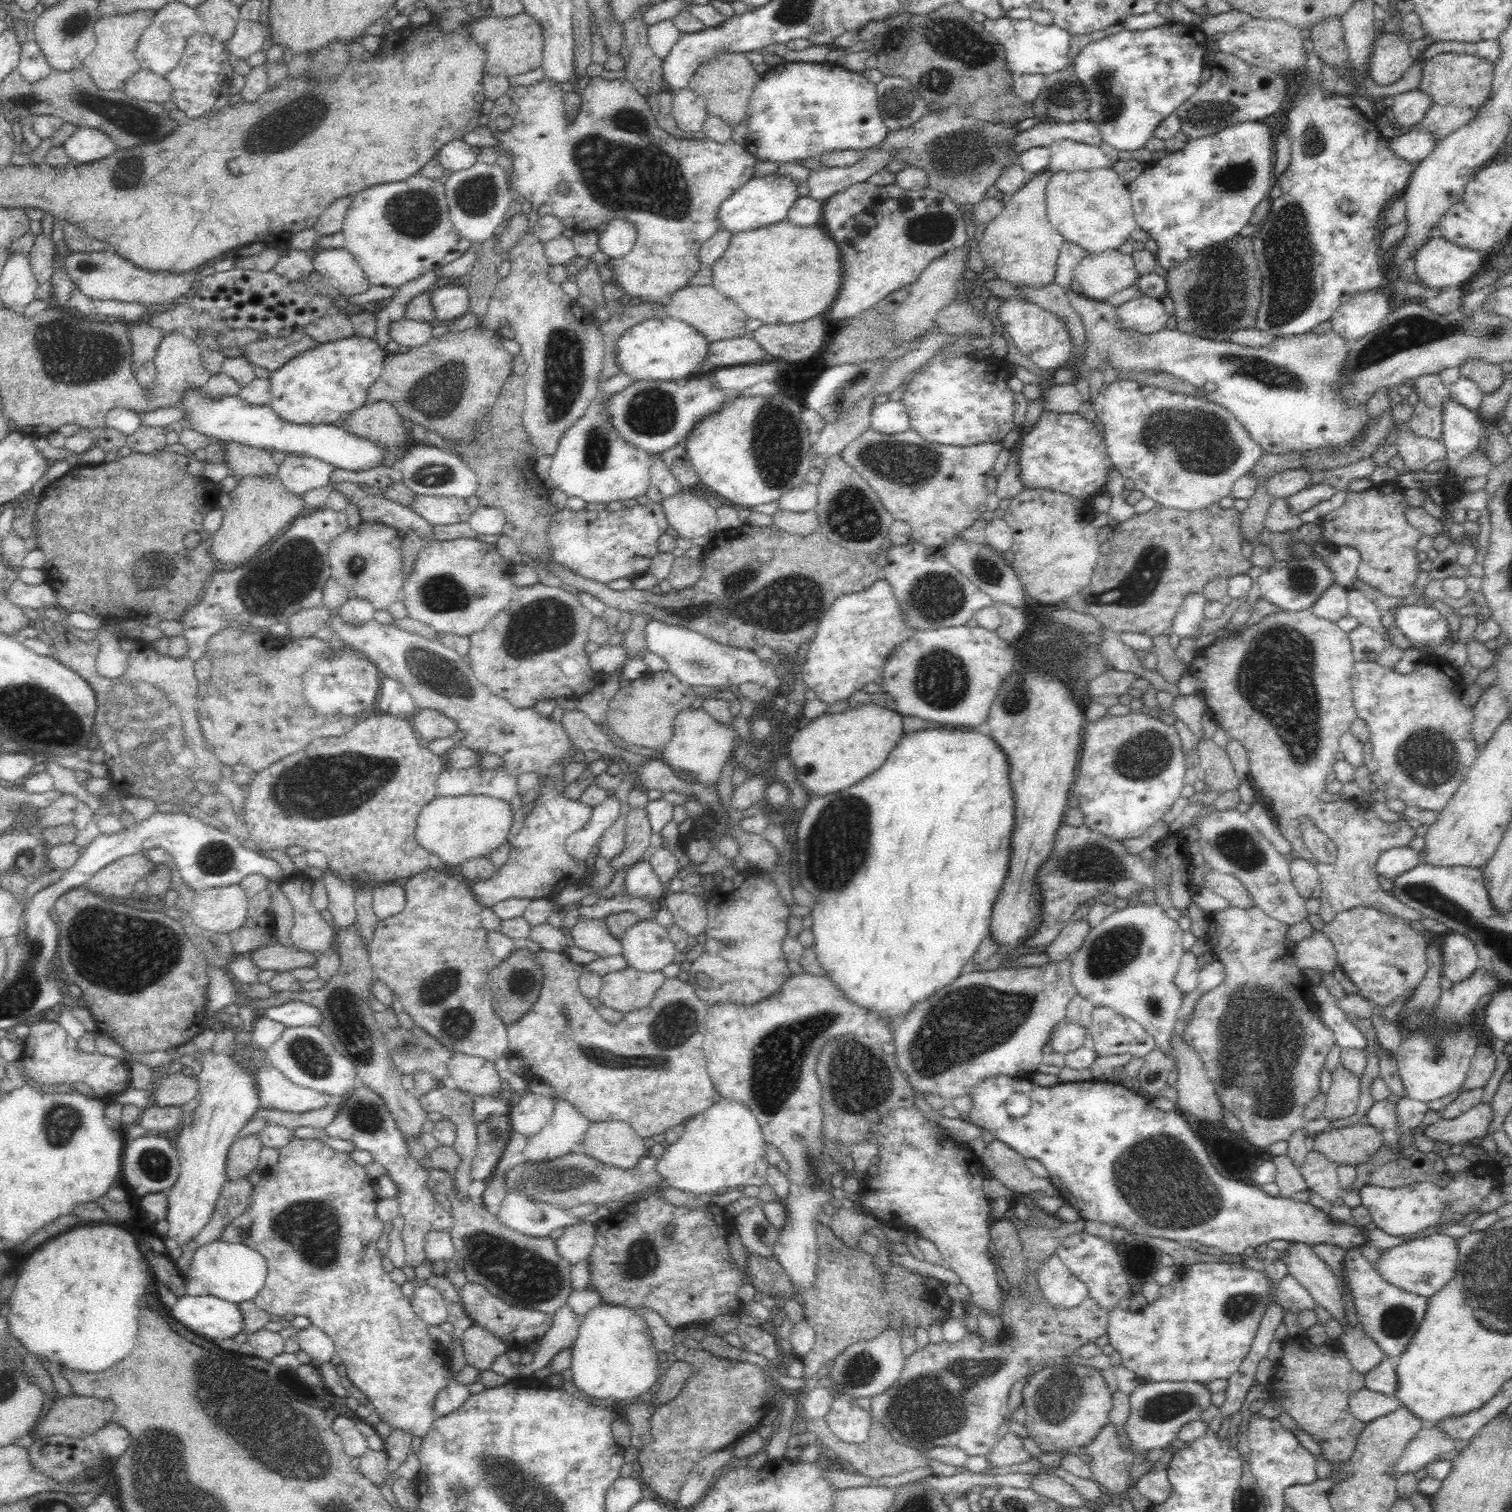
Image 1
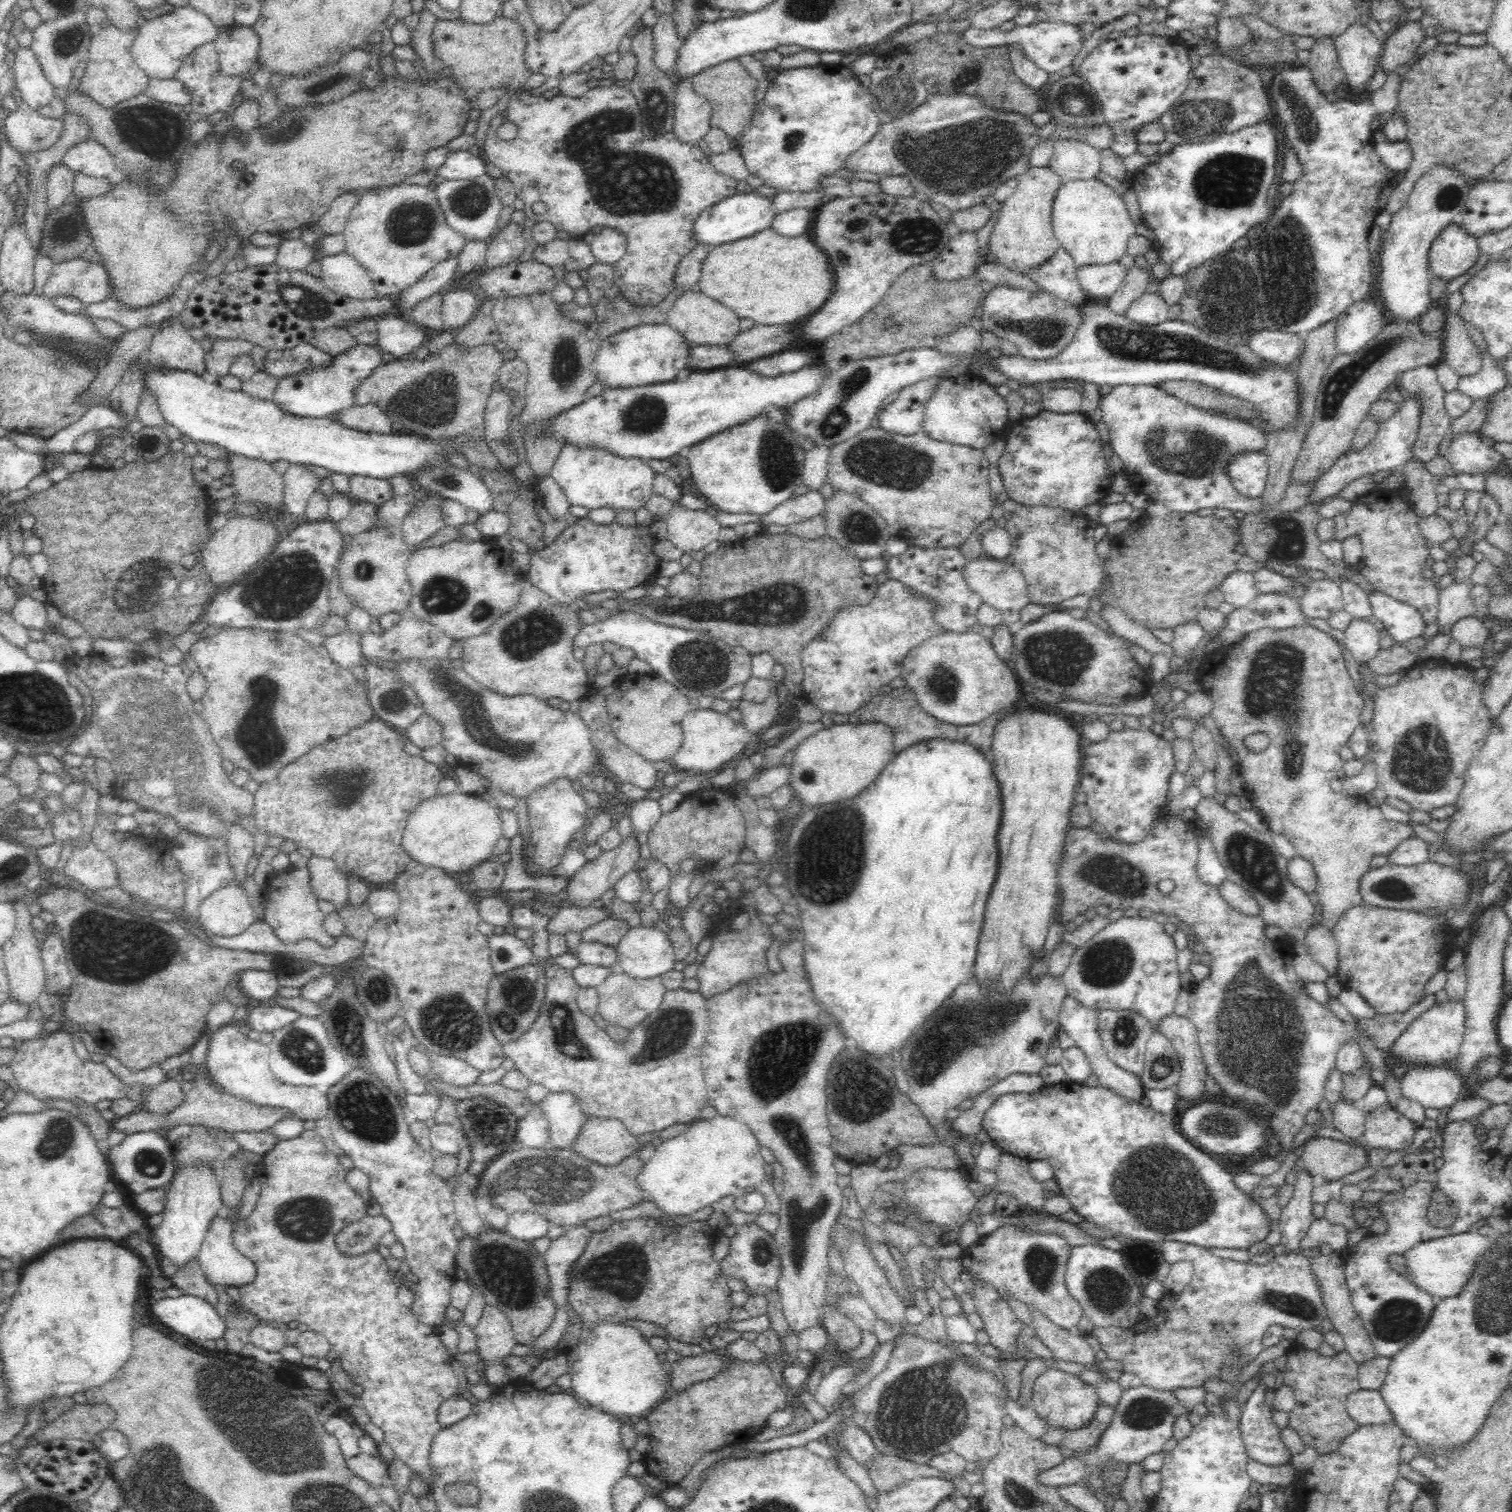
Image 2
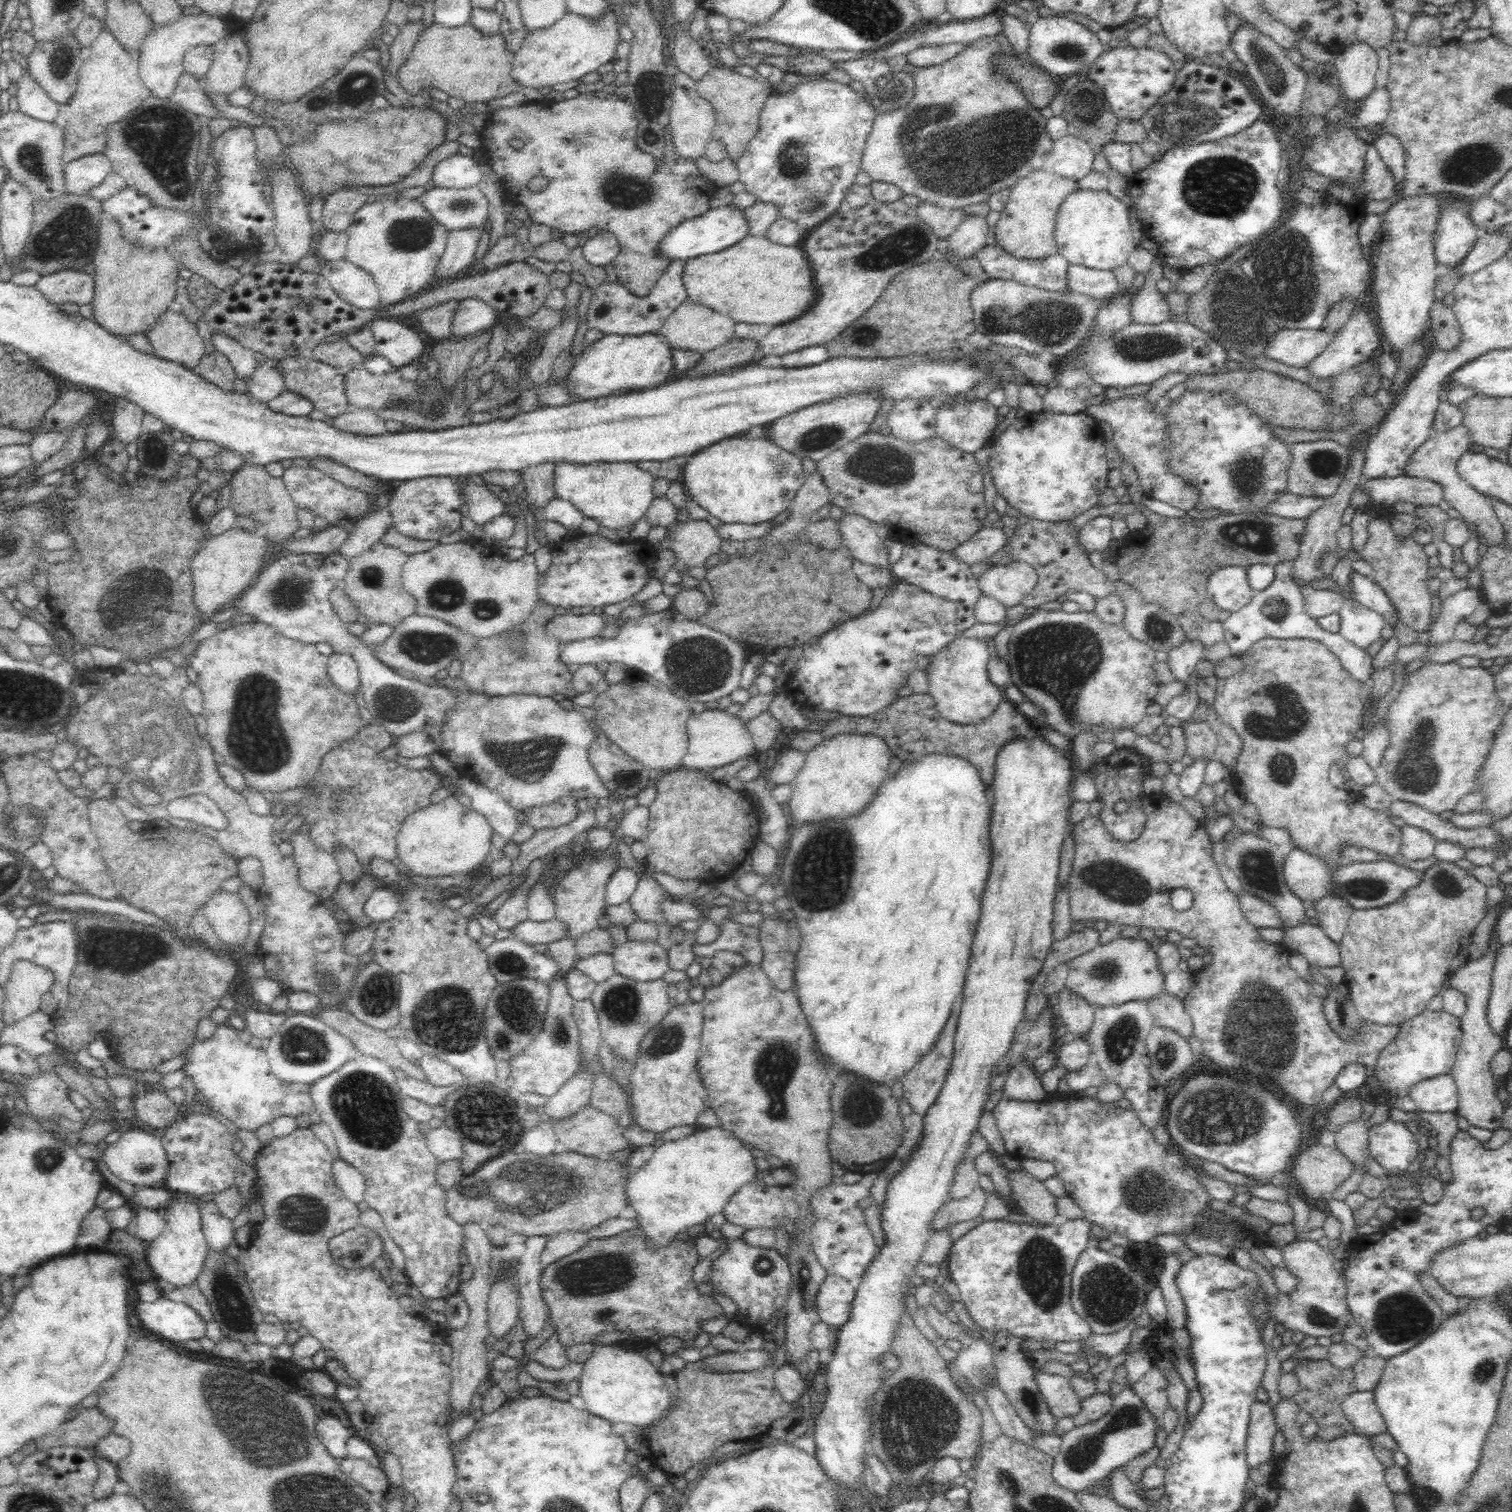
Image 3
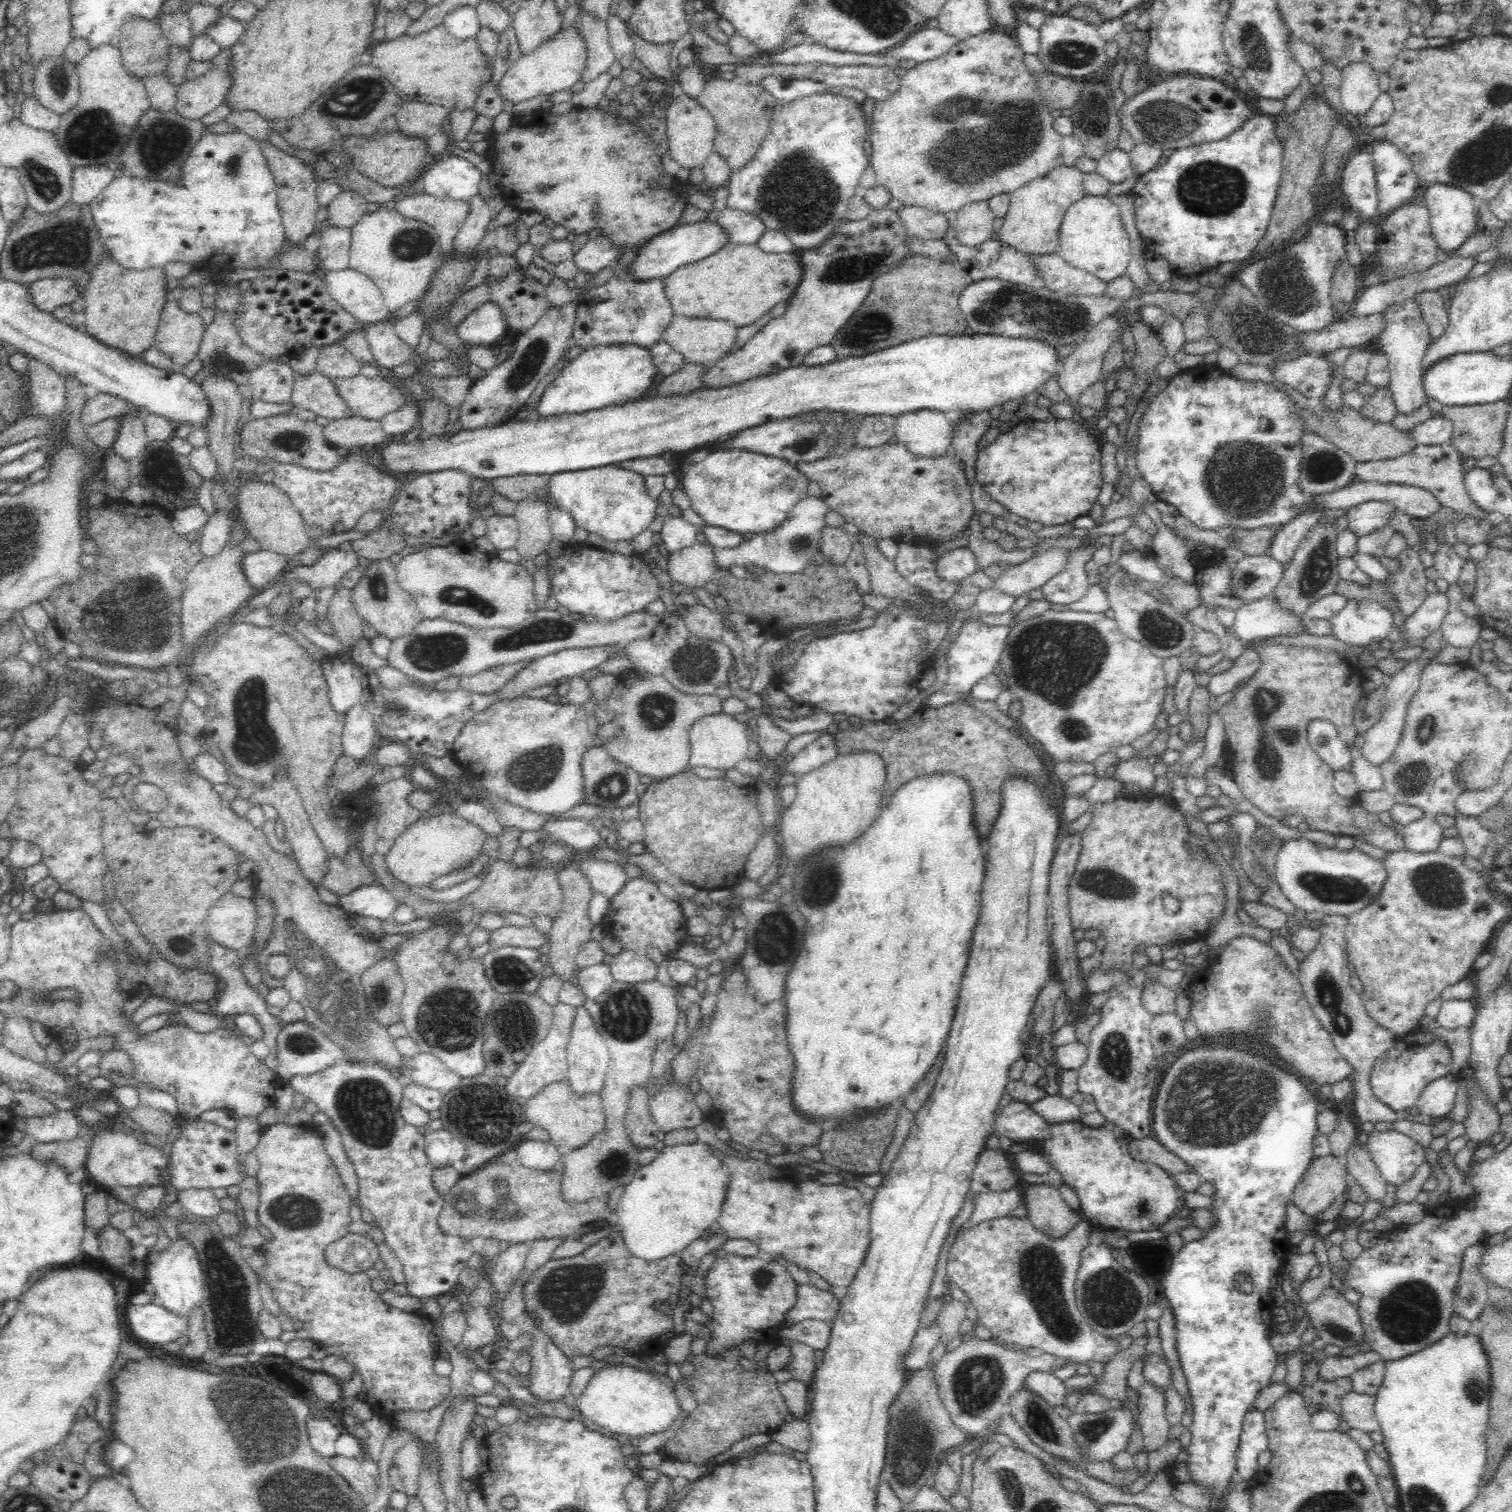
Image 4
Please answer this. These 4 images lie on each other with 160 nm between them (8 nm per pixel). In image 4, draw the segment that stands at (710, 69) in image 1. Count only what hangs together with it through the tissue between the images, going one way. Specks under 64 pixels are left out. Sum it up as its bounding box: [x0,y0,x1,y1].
[697,77,777,172]

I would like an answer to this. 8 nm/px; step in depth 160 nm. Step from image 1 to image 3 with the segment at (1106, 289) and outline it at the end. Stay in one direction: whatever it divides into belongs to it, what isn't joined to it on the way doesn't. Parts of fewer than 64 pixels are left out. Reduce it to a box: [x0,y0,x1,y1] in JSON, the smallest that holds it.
[1066,263,1118,298]

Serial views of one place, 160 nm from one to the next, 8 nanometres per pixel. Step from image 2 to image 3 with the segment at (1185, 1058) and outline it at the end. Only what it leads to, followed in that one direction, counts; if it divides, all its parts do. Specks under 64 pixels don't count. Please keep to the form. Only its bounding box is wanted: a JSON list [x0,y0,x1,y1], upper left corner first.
[1147,990,1192,1038]

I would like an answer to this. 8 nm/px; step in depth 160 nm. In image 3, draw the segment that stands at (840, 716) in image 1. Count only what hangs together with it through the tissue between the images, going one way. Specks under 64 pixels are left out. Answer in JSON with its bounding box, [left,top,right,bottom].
[788,733,890,829]

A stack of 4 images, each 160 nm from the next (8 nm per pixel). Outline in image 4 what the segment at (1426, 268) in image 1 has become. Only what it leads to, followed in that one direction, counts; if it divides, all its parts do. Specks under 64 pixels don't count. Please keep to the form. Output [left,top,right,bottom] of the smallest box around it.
[1423,183,1478,252]

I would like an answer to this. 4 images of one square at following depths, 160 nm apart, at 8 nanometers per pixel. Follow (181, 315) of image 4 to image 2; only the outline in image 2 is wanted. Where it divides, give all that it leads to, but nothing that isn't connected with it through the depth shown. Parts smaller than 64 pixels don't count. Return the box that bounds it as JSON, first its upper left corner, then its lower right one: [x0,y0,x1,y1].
[148,318,205,376]

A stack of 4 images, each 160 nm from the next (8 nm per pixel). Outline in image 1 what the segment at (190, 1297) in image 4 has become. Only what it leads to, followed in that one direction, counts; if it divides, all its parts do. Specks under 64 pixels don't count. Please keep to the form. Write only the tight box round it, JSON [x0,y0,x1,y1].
[164,1051,259,1247]

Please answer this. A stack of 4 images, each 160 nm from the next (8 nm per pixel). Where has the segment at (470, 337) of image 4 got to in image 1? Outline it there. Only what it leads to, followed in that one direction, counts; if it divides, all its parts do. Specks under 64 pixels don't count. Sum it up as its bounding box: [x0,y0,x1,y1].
[431,286,470,323]

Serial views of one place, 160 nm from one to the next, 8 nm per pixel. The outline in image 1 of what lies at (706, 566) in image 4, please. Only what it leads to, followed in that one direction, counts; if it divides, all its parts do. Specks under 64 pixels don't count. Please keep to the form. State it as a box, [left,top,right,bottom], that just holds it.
[662,489,717,542]

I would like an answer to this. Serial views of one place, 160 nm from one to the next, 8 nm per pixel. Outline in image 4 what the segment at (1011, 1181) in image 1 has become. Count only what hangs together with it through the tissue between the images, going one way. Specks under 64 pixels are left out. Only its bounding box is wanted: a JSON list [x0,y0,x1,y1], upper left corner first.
[1021,1184,1084,1240]

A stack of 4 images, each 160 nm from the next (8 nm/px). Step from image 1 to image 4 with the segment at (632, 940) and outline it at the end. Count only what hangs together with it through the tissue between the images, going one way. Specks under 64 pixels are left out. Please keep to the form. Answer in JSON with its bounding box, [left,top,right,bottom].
[608,951,657,984]

